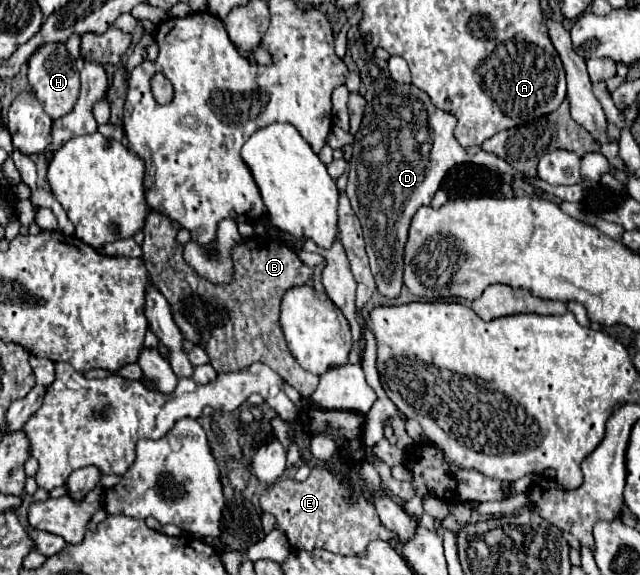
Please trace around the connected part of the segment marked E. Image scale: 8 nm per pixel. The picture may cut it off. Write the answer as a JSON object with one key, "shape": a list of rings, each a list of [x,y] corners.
{"shape":[[[327,467],[311,469],[311,475],[303,483],[295,483],[287,477],[269,485],[261,495],[261,509],[275,515],[277,529],[287,535],[293,549],[325,549],[337,555],[361,555],[375,539],[395,539],[395,535],[381,525],[373,505]]]}

